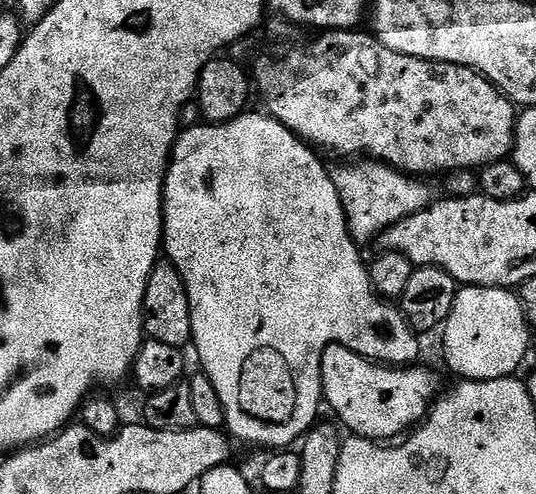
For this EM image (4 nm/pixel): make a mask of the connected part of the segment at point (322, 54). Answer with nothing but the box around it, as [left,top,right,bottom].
[251,29,519,176]

